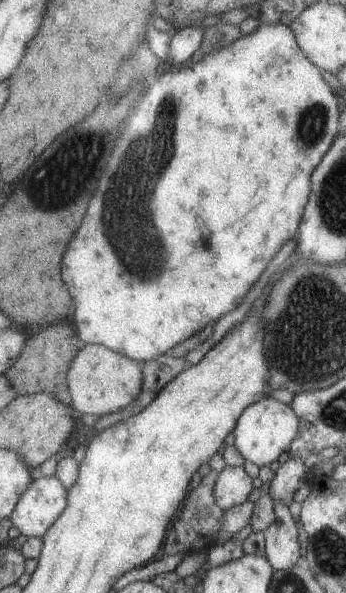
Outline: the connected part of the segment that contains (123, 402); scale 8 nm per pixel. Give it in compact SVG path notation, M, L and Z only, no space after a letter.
M85 344L78 353L74 367L70 369L69 383L74 395L73 408L78 414L96 414L98 416L113 414L124 410L138 395L144 385L145 373L142 363L129 356L111 350L100 344Z

